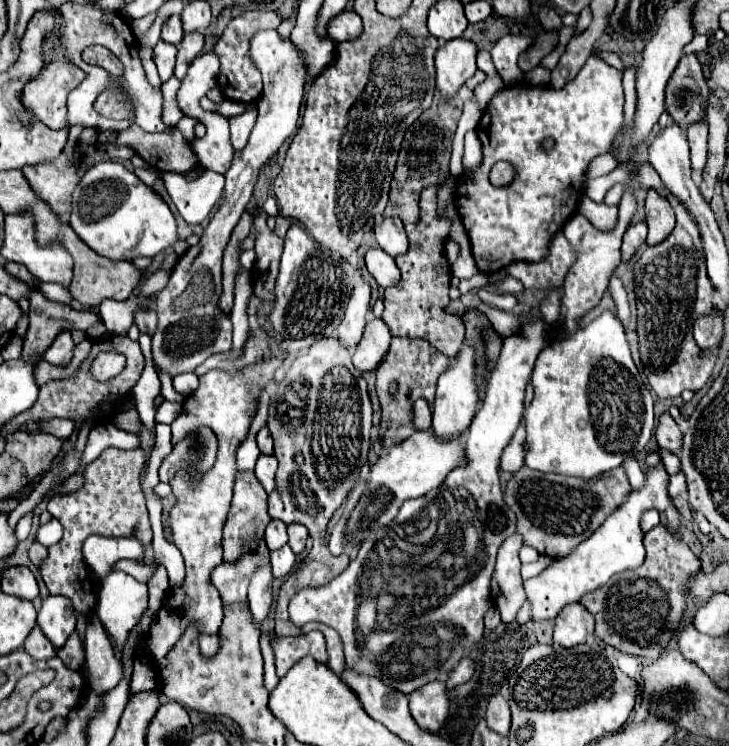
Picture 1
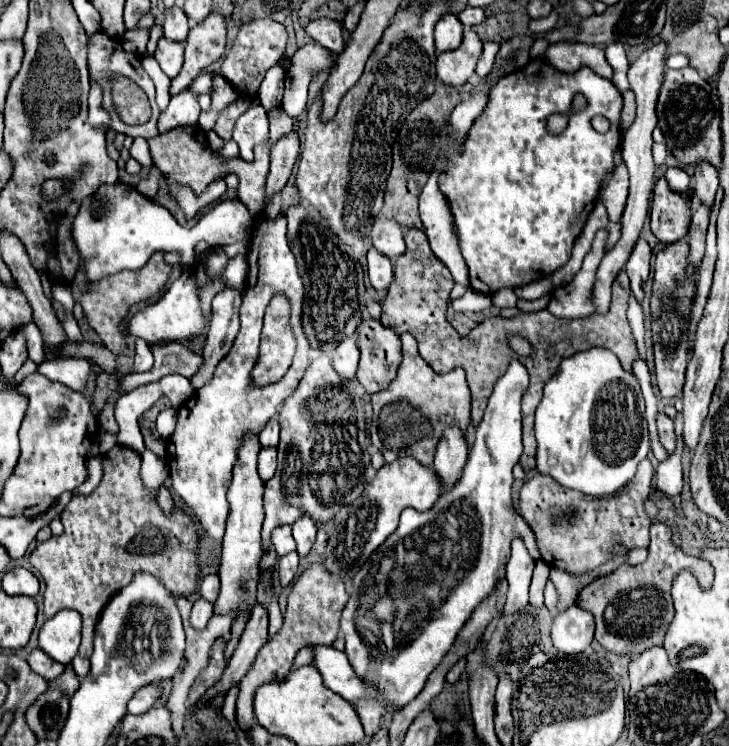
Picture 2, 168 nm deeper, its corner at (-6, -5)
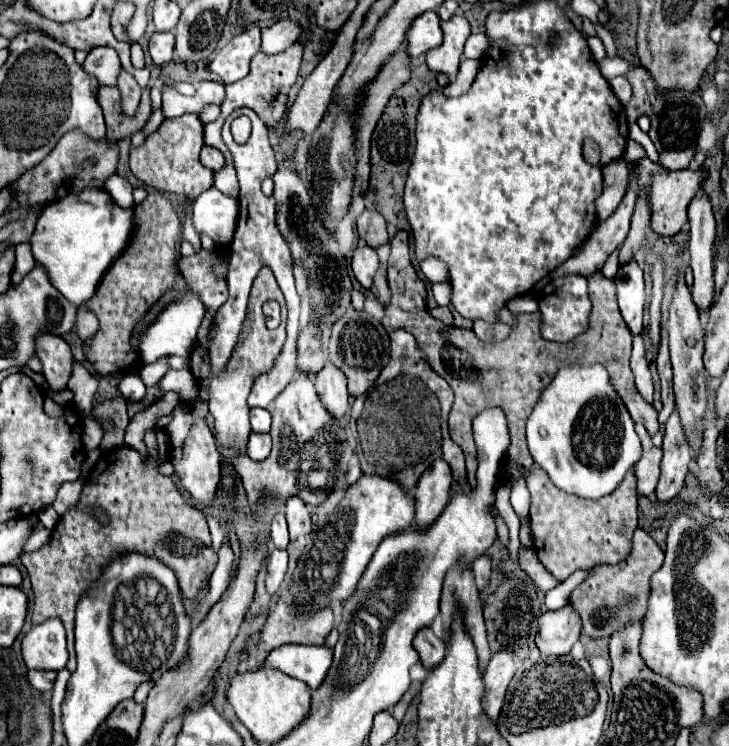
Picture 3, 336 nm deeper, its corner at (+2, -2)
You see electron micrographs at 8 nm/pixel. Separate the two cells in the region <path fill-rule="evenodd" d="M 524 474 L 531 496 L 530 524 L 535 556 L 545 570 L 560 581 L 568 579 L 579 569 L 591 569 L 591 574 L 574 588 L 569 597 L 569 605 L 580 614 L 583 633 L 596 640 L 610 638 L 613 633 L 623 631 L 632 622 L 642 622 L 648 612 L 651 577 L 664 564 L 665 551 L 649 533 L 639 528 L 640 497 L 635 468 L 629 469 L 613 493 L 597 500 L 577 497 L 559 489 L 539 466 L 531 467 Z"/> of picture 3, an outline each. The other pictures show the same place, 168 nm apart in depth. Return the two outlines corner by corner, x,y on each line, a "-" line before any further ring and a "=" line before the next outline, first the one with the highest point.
539,466
531,467
524,474
531,496
533,550
553,577
564,581
579,569
620,563
630,555
634,532
639,528
640,513
634,467
629,469
613,493
597,500
577,497
559,489
=
637,528
634,532
630,555
615,564
598,564
591,574
574,588
569,605
580,614
583,633
592,639
610,638
613,633
623,631
632,622
642,622
648,612
651,597
651,577
662,567
665,551
655,539

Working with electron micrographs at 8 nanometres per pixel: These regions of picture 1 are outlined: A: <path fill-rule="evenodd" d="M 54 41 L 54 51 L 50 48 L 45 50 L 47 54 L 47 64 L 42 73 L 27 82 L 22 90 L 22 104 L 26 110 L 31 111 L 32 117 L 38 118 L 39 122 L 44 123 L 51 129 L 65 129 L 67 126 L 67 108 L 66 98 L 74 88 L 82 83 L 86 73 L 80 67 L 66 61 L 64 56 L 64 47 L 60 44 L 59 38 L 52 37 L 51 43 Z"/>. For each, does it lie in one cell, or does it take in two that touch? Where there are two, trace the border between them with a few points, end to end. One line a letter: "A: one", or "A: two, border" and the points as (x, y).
A: one

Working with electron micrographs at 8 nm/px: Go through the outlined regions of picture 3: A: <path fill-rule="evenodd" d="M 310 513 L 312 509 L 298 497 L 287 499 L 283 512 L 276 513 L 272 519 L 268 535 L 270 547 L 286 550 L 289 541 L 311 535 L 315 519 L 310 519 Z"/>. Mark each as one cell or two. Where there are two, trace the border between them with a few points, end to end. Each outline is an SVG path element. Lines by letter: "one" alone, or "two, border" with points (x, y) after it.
A: two, border (284, 512), (287, 526), (289, 540)

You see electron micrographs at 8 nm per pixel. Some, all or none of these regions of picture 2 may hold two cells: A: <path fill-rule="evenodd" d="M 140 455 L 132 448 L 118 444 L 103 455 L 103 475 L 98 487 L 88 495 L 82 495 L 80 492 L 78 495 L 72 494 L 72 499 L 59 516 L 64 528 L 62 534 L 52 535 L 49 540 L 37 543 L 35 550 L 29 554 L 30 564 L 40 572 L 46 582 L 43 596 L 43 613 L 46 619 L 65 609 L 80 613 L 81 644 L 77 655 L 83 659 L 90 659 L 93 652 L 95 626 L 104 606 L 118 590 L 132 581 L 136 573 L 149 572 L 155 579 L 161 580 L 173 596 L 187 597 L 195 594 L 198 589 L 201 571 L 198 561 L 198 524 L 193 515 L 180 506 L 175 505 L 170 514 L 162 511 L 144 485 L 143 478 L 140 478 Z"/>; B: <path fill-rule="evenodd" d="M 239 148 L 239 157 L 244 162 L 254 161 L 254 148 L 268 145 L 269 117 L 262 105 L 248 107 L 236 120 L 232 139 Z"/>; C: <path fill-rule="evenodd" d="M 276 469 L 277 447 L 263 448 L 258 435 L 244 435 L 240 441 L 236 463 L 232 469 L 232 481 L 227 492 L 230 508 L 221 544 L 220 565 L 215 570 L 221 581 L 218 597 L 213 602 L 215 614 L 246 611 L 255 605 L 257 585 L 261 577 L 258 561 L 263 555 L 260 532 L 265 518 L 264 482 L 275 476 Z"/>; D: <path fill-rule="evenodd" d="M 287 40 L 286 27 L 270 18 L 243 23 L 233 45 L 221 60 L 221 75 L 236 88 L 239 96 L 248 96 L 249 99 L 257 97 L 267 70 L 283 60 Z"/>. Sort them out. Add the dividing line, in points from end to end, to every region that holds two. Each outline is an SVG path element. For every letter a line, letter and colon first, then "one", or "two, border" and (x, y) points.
A: one
B: one
C: two, border (262, 447), (257, 454), (256, 466), (259, 477), (264, 481)
D: one

